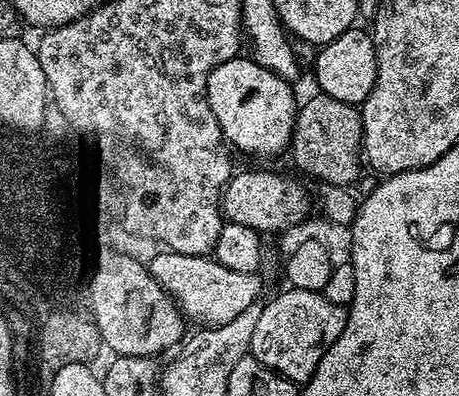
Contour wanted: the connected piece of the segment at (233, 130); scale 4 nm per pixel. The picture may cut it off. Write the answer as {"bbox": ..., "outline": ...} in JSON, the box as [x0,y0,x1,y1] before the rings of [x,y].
{"bbox":[205,56,297,154],"outline":[[[236,56],[221,64],[207,79],[205,94],[224,137],[243,150],[271,154],[279,141],[292,132],[297,111],[289,82],[250,57]]]}

